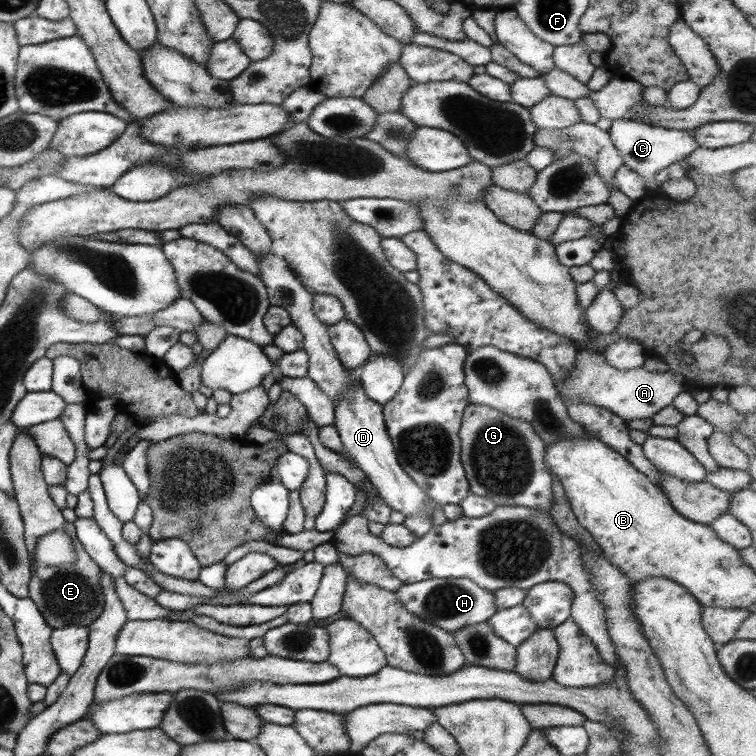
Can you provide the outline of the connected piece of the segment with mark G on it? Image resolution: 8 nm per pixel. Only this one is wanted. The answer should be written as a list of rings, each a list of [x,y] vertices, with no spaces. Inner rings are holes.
[[[468,404],[462,414],[458,431],[460,439],[460,463],[469,484],[469,493],[484,496],[495,505],[533,508],[549,513],[551,510],[551,476],[545,466],[545,446],[531,424],[527,421],[503,414],[485,405]]]

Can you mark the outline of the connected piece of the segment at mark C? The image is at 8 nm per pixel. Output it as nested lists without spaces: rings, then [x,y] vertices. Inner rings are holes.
[[[624,118],[611,121],[608,133],[613,146],[617,149],[618,156],[621,157],[622,165],[639,175],[639,178],[644,181],[647,193],[655,194],[655,190],[658,189],[658,186],[654,184],[654,176],[658,171],[667,169],[671,164],[689,157],[689,154],[699,147],[691,131],[665,129]]]

